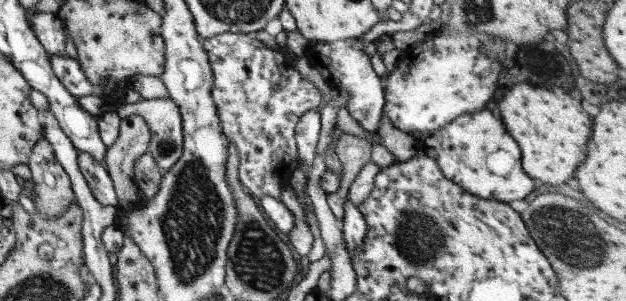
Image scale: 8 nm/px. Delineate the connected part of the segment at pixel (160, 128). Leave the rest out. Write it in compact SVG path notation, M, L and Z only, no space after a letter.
M168 97L141 99L123 103L116 112L122 115L142 116L150 129L147 154L152 157L160 172L168 171L182 151L181 118L178 107Z

